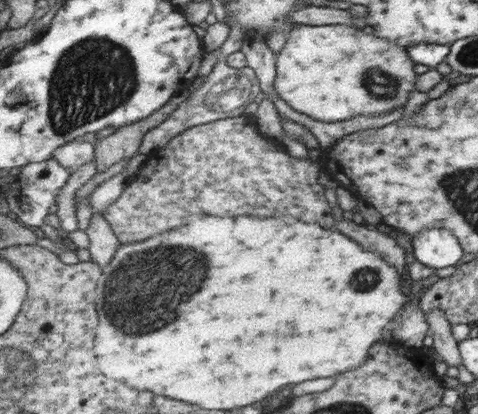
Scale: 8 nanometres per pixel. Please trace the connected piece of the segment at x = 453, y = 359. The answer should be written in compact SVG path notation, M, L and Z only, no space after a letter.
M435 309L426 314L431 334L434 336L433 349L436 358L449 366L460 364L460 352L457 349L458 343L451 335L450 324L441 314L441 309Z

